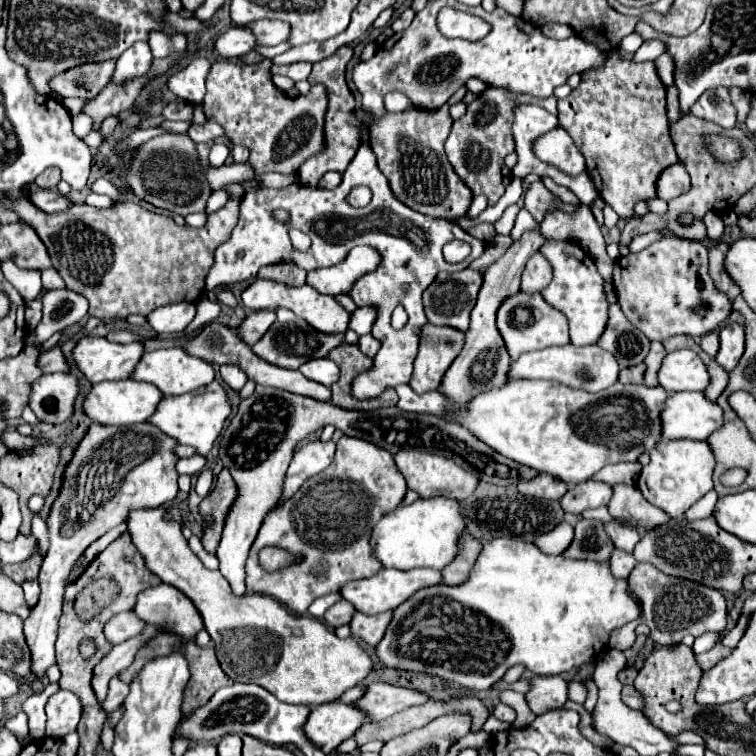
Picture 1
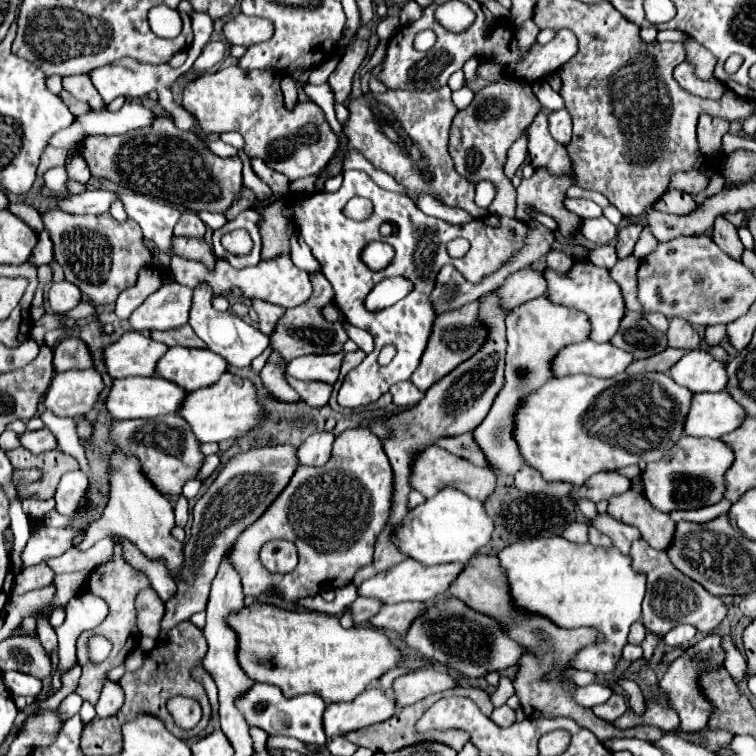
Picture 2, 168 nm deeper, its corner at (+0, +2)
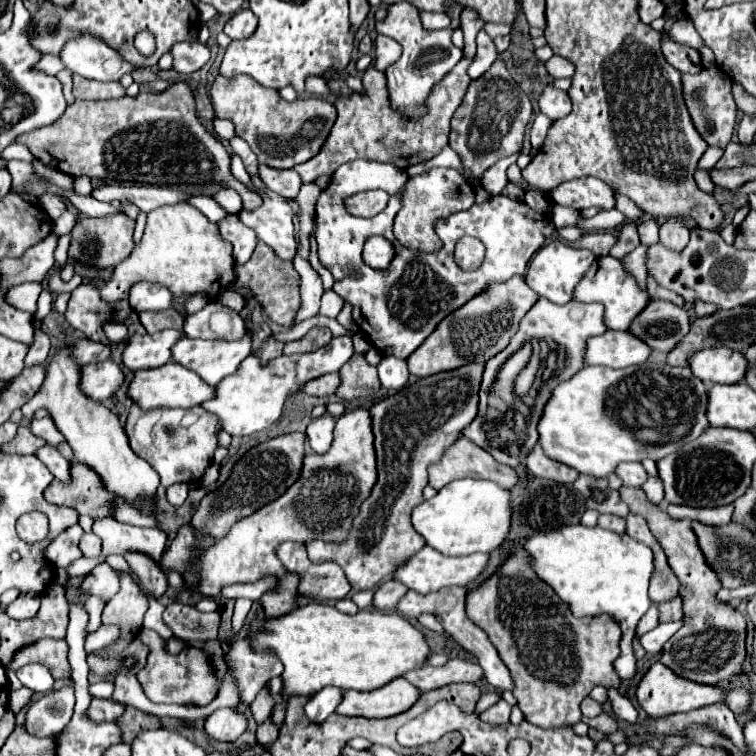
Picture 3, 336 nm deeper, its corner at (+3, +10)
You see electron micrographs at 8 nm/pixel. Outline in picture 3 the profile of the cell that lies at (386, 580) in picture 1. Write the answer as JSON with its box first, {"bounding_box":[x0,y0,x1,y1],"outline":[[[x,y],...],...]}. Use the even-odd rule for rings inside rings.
{"bounding_box":[391,548,487,594],"outline":[[[421,548],[421,552],[417,552],[415,556],[411,556],[409,560],[405,560],[403,564],[399,564],[395,568],[395,572],[391,574],[393,580],[405,584],[409,590],[417,592],[417,594],[429,594],[435,592],[443,586],[467,586],[469,582],[473,582],[485,568],[487,564],[487,554],[473,554],[473,556],[443,556],[433,548]]]}

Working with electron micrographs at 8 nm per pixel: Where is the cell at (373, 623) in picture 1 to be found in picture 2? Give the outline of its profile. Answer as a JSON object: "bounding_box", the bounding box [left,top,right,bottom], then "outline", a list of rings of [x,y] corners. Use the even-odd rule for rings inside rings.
{"bounding_box":[370,602,426,634],"outline":[[[400,602],[400,604],[386,604],[370,624],[384,630],[394,630],[398,634],[406,634],[412,622],[426,612],[426,602]]]}

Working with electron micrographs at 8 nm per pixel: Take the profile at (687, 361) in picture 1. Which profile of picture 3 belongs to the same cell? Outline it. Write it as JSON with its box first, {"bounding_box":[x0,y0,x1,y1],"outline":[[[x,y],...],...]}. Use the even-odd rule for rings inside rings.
{"bounding_box":[687,348,745,384],"outline":[[[703,348],[687,358],[687,364],[703,384],[737,384],[745,374],[745,358],[729,348]]]}

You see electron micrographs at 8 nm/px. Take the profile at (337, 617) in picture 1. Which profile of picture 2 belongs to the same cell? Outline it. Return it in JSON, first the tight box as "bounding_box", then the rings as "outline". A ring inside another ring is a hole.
{"bounding_box":[350,596,384,626],"outline":[[[358,596],[358,598],[354,600],[352,608],[350,608],[350,612],[352,612],[352,616],[354,616],[354,624],[356,624],[356,626],[366,624],[374,614],[378,614],[378,612],[380,612],[380,608],[382,608],[382,606],[384,606],[384,604],[382,604],[380,600]]]}

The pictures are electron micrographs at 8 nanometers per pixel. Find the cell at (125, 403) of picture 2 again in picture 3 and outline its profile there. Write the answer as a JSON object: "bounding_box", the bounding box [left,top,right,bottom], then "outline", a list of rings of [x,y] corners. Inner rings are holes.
{"bounding_box":[127,362,215,410],"outline":[[[177,362],[163,364],[159,368],[149,370],[135,370],[133,380],[127,388],[127,396],[141,408],[141,410],[153,410],[153,408],[193,408],[199,406],[205,400],[211,400],[215,396],[215,388],[205,384],[195,372],[183,368]]]}

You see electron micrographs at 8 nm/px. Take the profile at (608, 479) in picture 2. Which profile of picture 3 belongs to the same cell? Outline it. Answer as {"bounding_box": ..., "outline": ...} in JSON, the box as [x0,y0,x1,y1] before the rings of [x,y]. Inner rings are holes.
{"bounding_box":[615,462,647,486],"outline":[[[639,462],[617,464],[615,474],[621,478],[623,486],[641,486],[645,482],[645,478],[647,478],[647,472]]]}

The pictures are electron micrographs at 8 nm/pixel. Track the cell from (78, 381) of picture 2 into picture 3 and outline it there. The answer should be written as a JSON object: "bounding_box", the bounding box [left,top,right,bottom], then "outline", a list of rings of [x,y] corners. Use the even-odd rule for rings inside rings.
{"bounding_box":[79,360,123,400],"outline":[[[105,360],[101,364],[81,366],[81,382],[79,388],[91,400],[107,400],[117,392],[123,382],[123,374],[113,360]]]}

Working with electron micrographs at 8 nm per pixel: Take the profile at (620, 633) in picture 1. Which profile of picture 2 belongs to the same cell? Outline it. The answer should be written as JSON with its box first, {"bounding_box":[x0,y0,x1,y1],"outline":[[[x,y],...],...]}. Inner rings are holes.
{"bounding_box":[628,622,646,644],"outline":[[[636,622],[636,624],[632,624],[632,628],[630,628],[628,642],[630,642],[630,644],[642,644],[644,636],[646,636],[646,628],[644,628],[644,624]]]}

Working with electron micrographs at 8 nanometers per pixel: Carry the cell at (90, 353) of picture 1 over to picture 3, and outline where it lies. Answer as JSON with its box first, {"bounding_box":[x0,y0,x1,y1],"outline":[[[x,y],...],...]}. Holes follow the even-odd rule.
{"bounding_box":[123,330,181,370],"outline":[[[163,330],[157,334],[133,334],[123,350],[123,364],[129,370],[157,368],[171,360],[171,346],[181,338],[177,330]]]}

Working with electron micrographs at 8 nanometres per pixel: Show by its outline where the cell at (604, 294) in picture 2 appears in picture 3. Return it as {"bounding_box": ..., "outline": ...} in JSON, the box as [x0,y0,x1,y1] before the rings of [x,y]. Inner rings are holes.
{"bounding_box":[573,256,649,330],"outline":[[[603,256],[597,258],[589,272],[585,272],[585,278],[581,278],[581,282],[577,284],[573,298],[579,302],[599,302],[605,306],[605,326],[609,330],[627,330],[631,320],[641,312],[641,308],[645,308],[645,304],[649,302],[649,294],[643,292],[637,282],[633,280],[633,276],[629,276],[621,262],[617,258],[611,256]]]}

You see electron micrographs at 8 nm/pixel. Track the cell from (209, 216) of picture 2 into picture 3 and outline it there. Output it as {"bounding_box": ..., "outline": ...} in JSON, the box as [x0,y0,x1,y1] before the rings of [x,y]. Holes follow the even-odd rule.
{"bounding_box":[213,188,241,214],"outline":[[[223,188],[221,192],[215,192],[213,194],[213,200],[225,210],[225,212],[229,212],[229,214],[237,214],[237,212],[241,212],[241,198],[239,198],[239,194],[233,190],[227,190],[227,188]]]}

